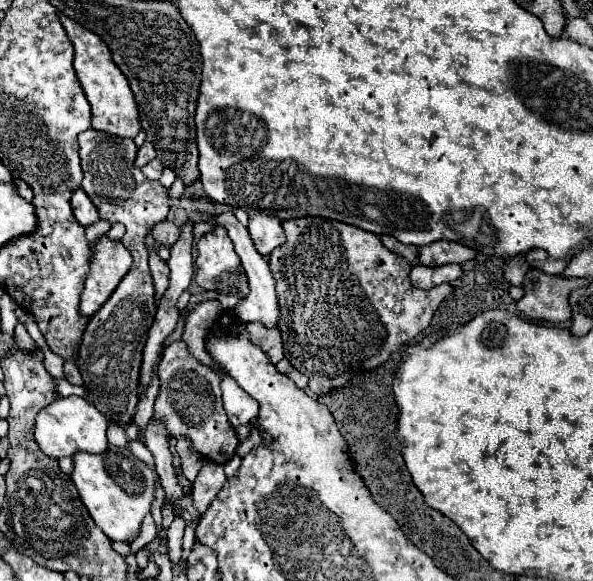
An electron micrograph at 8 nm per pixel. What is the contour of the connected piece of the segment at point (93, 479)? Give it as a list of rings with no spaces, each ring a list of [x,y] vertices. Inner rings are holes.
[[[110,445],[102,455],[74,455],[72,479],[86,503],[94,523],[112,539],[132,543],[142,527],[142,519],[152,515],[152,501],[156,491],[156,469],[136,459],[128,449]]]

